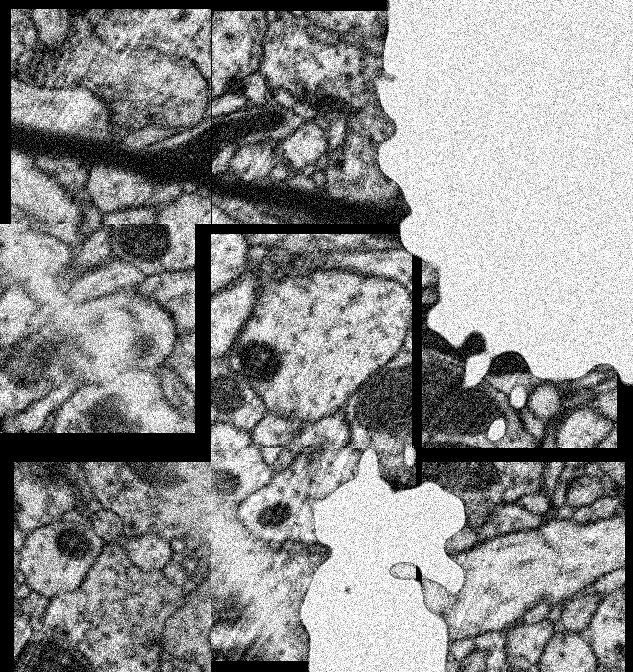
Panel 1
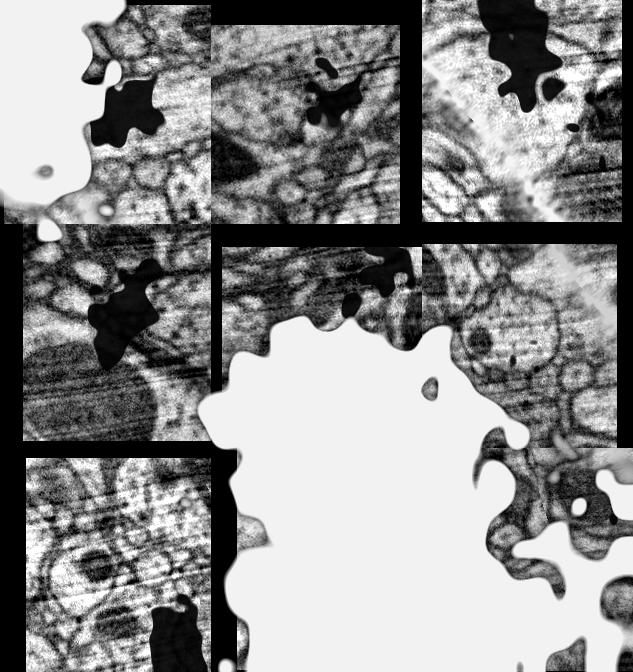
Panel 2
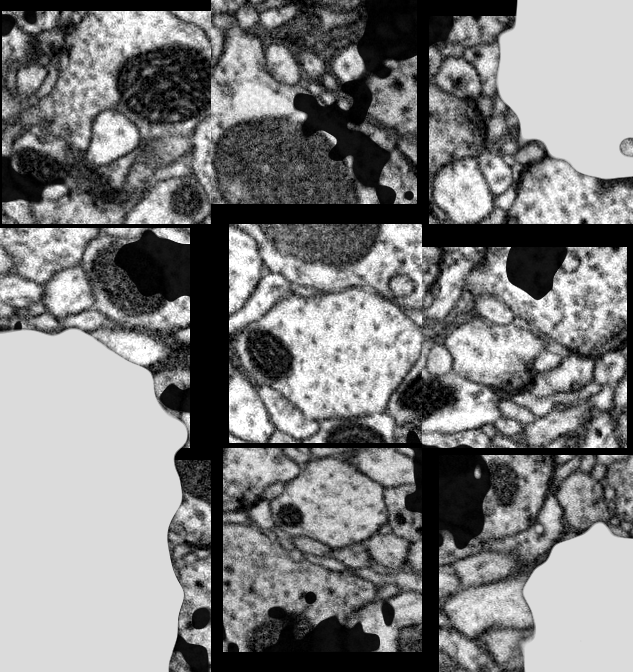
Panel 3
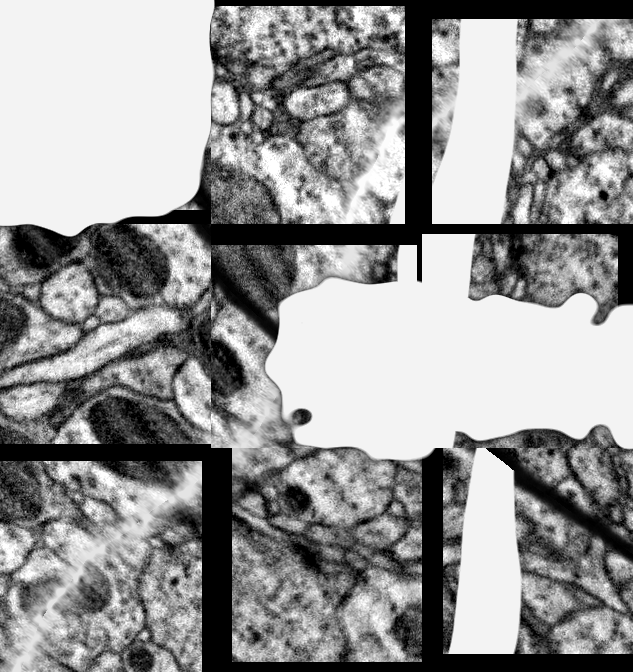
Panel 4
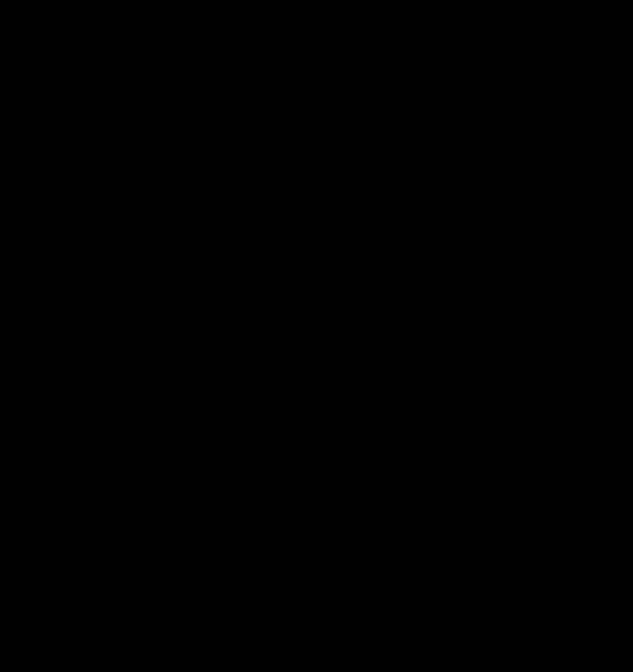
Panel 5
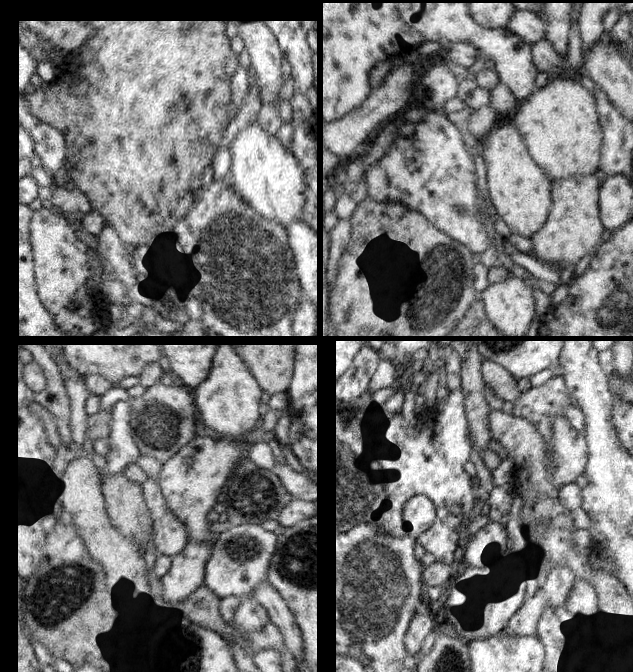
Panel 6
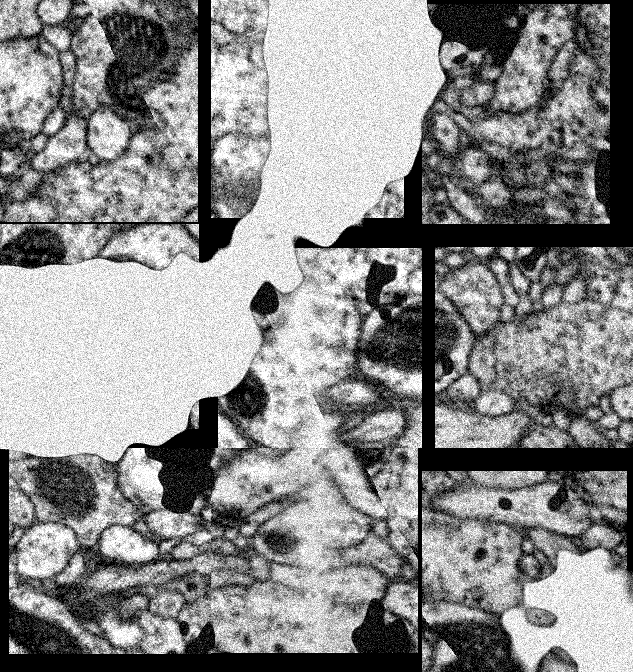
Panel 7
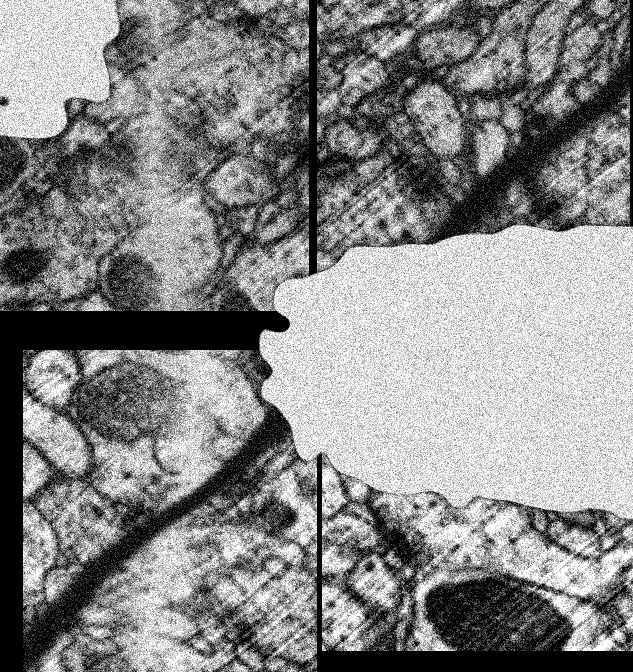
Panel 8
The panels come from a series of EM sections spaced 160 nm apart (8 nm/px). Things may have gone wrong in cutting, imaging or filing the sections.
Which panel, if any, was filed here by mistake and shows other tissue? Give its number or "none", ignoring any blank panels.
6

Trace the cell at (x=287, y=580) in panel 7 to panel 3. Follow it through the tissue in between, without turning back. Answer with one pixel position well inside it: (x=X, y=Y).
(x=391, y=551)

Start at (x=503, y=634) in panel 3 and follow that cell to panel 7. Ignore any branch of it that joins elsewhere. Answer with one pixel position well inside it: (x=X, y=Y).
(x=408, y=603)

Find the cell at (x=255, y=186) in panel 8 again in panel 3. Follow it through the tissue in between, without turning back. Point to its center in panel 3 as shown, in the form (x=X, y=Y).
(x=175, y=206)

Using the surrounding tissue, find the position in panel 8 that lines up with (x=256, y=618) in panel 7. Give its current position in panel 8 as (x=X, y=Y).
(x=266, y=600)

